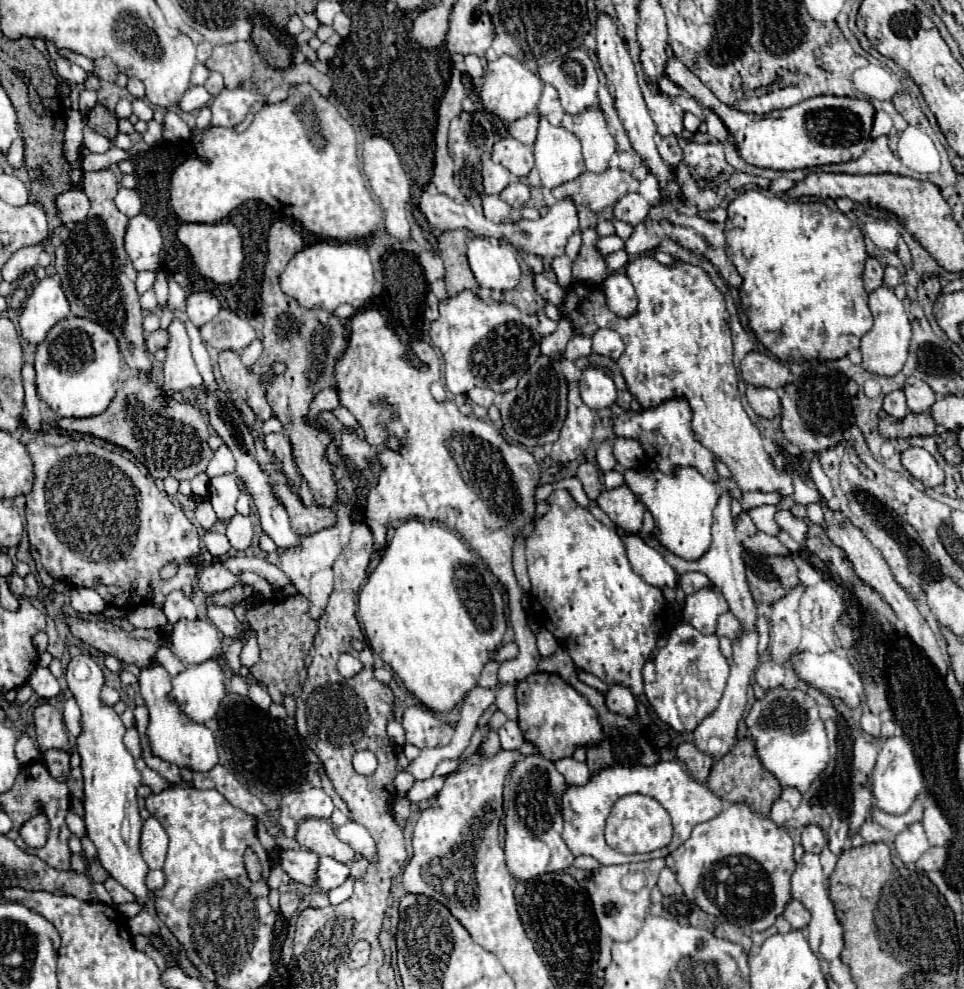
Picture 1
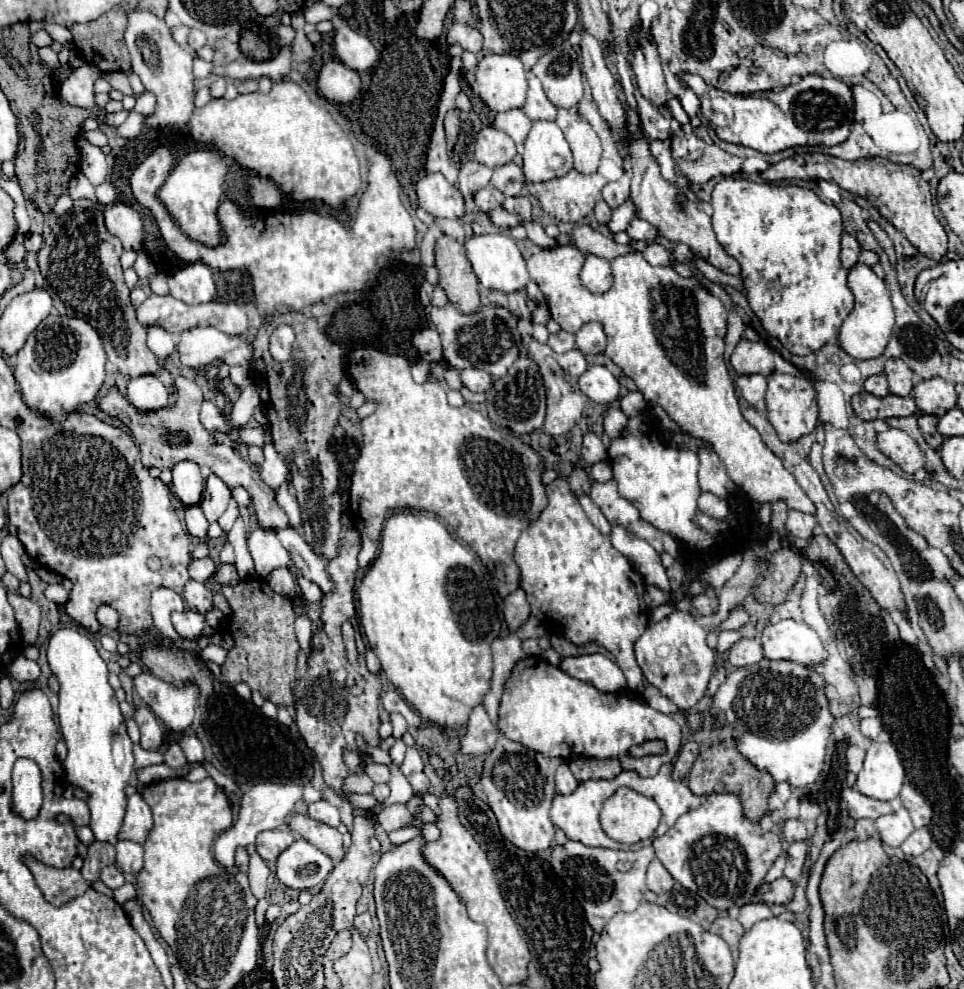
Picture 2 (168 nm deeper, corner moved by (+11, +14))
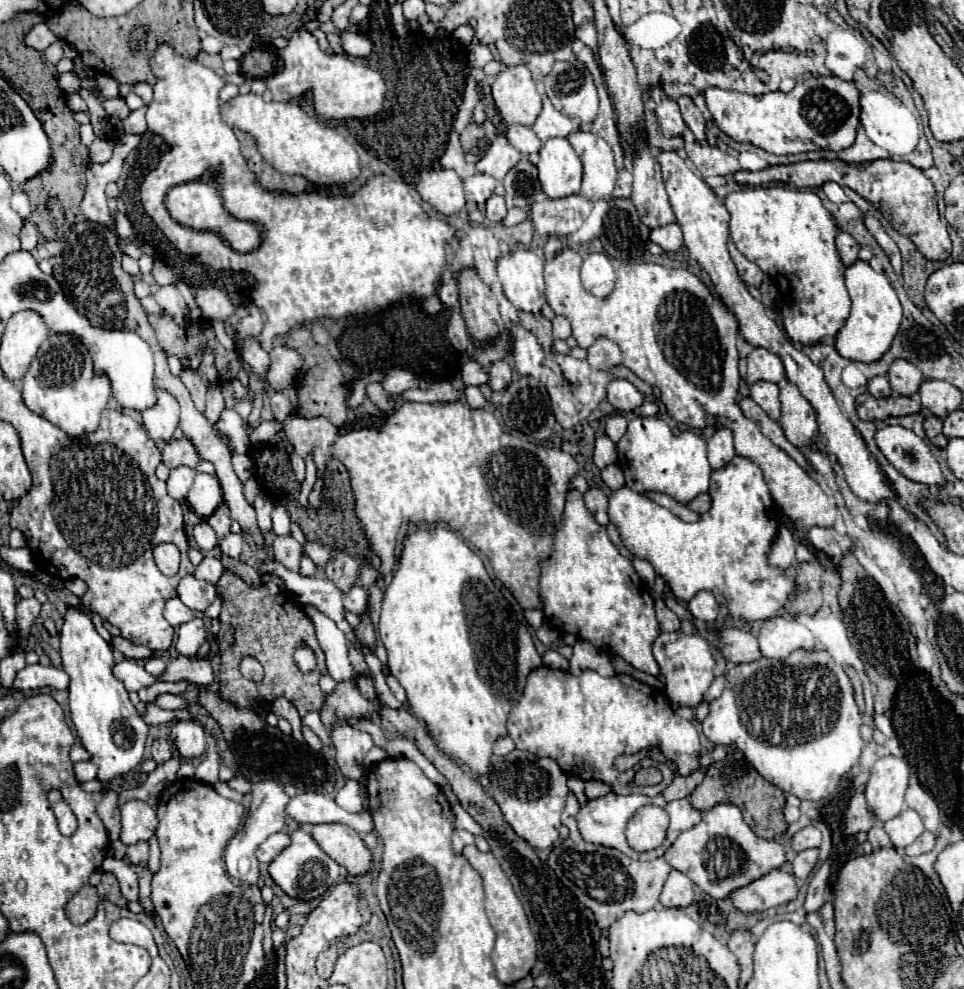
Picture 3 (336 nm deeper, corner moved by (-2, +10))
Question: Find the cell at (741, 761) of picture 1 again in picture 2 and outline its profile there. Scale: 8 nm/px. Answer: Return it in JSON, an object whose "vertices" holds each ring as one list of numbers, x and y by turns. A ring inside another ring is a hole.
{"vertices":[[725,740,719,742,711,748,707,748,705,752,701,752,691,768,691,774,687,776,689,788,693,794,697,796,707,796,713,792,729,792,729,794,739,794,741,806,743,806,743,814,751,820,751,822,759,822,767,812,767,800,775,788,775,780,769,772,761,772,757,770,747,758,743,758,743,754,737,750,733,740]]}

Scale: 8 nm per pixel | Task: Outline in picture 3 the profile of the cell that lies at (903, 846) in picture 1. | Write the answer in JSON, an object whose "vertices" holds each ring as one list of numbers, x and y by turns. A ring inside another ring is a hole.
{"vertices":[[902,810,896,818,884,822,884,830,888,832,892,844,898,850,904,850,906,846,910,846,918,836,922,836,922,832,926,830,920,816,914,810]]}

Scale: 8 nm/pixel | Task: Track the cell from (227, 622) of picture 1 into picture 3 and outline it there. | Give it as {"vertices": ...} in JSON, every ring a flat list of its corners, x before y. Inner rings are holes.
{"vertices":[[186,576,178,584,178,598,190,608,204,612,216,598,216,586,210,582,202,582,194,576]]}

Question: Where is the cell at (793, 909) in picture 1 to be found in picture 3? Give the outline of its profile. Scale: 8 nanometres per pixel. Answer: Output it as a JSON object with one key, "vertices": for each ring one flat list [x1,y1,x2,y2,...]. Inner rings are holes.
{"vertices":[[772,870,760,880,730,894,730,900,742,912,764,912,780,904,792,902,798,896,798,884,792,874]]}

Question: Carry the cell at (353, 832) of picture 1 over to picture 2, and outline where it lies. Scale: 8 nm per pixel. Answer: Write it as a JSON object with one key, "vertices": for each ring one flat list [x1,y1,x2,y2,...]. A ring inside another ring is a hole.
{"vertices":[[317,800,317,802,307,804,307,816,313,820,319,820,319,822,325,822,333,828,337,828,341,824,339,810,335,806,331,806,327,800]]}

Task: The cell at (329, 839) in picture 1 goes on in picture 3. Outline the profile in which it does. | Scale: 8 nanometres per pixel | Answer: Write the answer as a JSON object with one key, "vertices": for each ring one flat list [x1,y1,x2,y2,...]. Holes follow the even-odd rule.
{"vertices":[[314,824,312,838,332,860,344,866,350,876,366,872,372,864,372,854,358,832,344,824]]}

